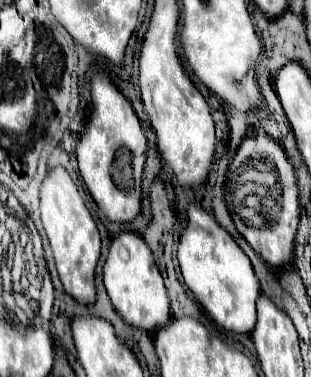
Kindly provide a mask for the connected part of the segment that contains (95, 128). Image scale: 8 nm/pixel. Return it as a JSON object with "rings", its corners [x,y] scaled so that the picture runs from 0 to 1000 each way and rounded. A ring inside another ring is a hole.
{"rings":[[[309,194],[289,215],[289,252],[296,252],[296,305],[289,305],[289,321],[277,332],[277,342],[264,347],[257,358],[257,374],[251,374],[251,395],[244,395],[244,411],[251,411],[251,448],[257,448],[257,464],[270,475],[270,491],[283,496],[289,517],[302,523],[309,544],[328,554],[328,565],[354,581],[354,586],[373,586],[373,592],[412,592],[412,586],[431,586],[437,570],[450,565],[450,469],[457,469],[457,443],[463,443],[463,427],[469,427],[469,395],[476,395],[476,374],[469,374],[469,358],[463,358],[463,342],[450,332],[450,316],[444,305],[431,300],[424,279],[412,273],[412,263],[379,241],[379,231],[354,215],[347,199],[334,194]]]}

